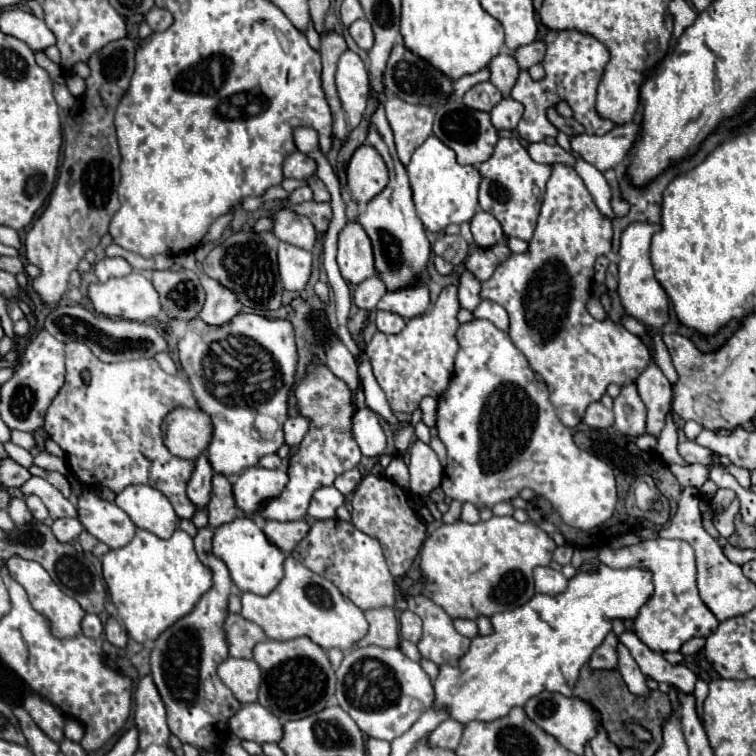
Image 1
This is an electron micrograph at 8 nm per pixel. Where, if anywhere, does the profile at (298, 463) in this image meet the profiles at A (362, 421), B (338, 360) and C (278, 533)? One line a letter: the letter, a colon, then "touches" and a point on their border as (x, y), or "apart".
A: touches (352, 435)
B: touches (345, 383)
C: touches (284, 521)

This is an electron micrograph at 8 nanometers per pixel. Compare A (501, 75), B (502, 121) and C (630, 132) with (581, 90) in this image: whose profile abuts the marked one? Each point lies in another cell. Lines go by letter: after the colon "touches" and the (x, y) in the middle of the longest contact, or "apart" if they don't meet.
A: touches (513, 85)
B: touches (523, 108)
C: touches (600, 134)

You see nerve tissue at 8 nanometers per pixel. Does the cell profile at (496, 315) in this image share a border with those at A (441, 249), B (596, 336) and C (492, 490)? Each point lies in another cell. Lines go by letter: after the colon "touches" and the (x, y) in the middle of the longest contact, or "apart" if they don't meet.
A: apart
B: touches (502, 306)
C: touches (491, 323)

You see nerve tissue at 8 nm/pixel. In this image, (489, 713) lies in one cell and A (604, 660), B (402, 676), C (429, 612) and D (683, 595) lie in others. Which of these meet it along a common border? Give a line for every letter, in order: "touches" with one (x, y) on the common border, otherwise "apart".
A: touches (597, 646)
B: touches (434, 693)
C: touches (458, 657)
D: touches (633, 567)

